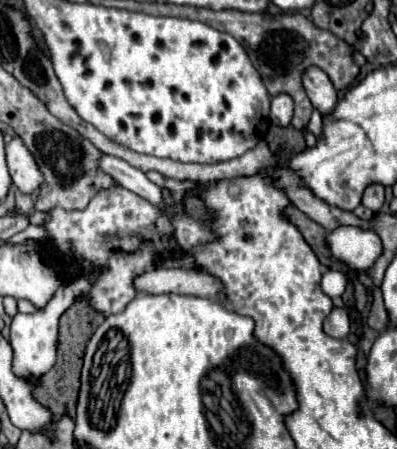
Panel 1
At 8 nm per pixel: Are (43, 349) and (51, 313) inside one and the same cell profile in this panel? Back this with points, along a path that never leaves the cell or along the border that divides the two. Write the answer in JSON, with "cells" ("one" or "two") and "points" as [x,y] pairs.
{"cells":"one","points":[[44,334]]}

